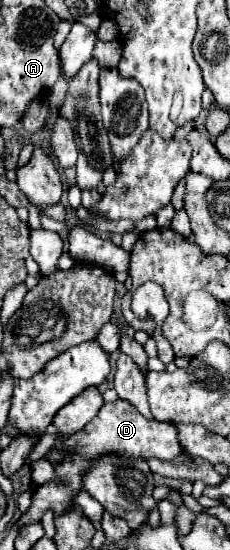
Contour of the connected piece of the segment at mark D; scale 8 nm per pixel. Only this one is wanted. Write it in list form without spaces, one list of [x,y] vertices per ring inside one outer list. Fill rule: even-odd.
[[[117,399],[115,403],[105,403],[101,407],[101,411],[97,413],[97,417],[85,425],[85,429],[81,429],[79,433],[65,437],[65,443],[69,447],[75,447],[75,455],[71,455],[69,459],[65,459],[61,465],[55,465],[55,471],[59,477],[65,479],[65,485],[55,485],[55,483],[47,483],[41,485],[35,495],[33,495],[33,505],[31,509],[19,517],[19,525],[27,525],[27,523],[37,523],[41,519],[41,515],[51,509],[55,515],[65,513],[65,509],[71,505],[73,495],[81,489],[83,485],[83,473],[87,471],[87,467],[91,465],[93,459],[97,459],[99,455],[105,453],[121,453],[125,457],[159,457],[159,459],[167,459],[171,461],[173,457],[183,455],[181,445],[177,443],[177,429],[171,423],[161,423],[155,419],[147,419],[143,417],[133,405],[129,405],[123,399]]]

